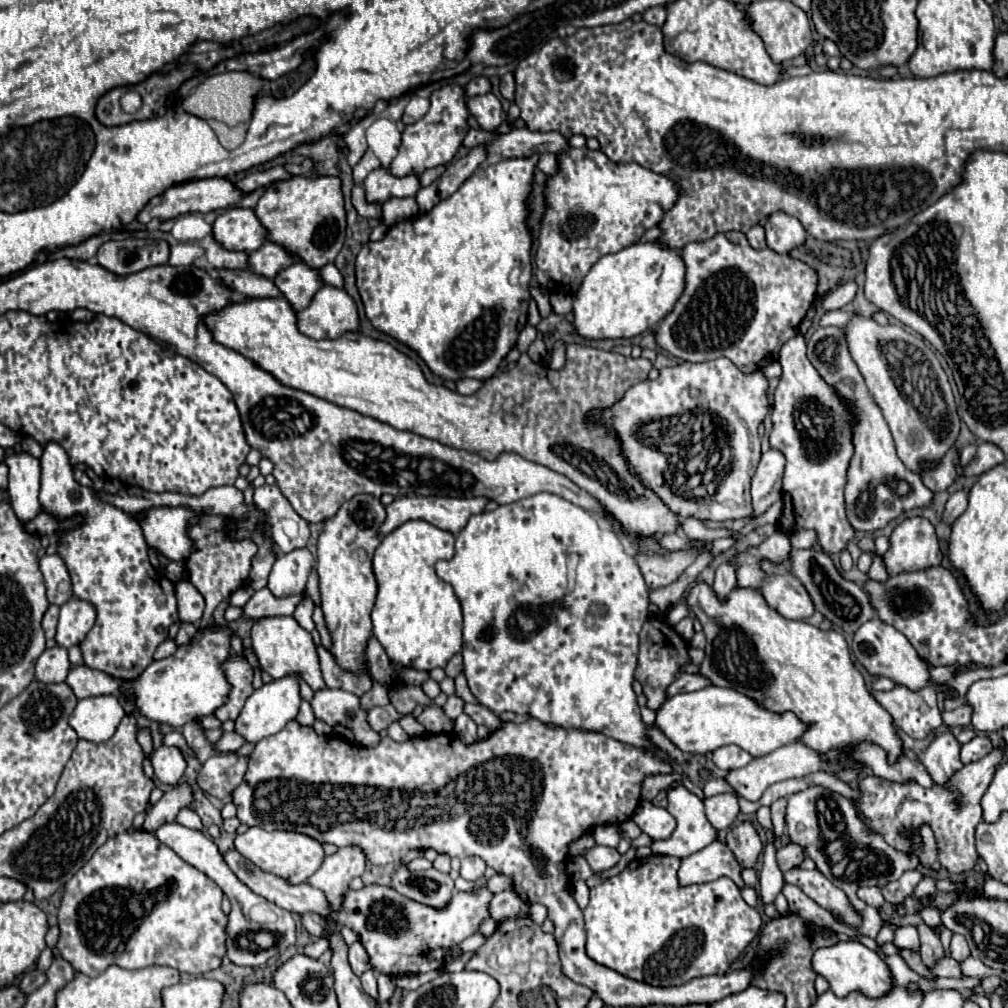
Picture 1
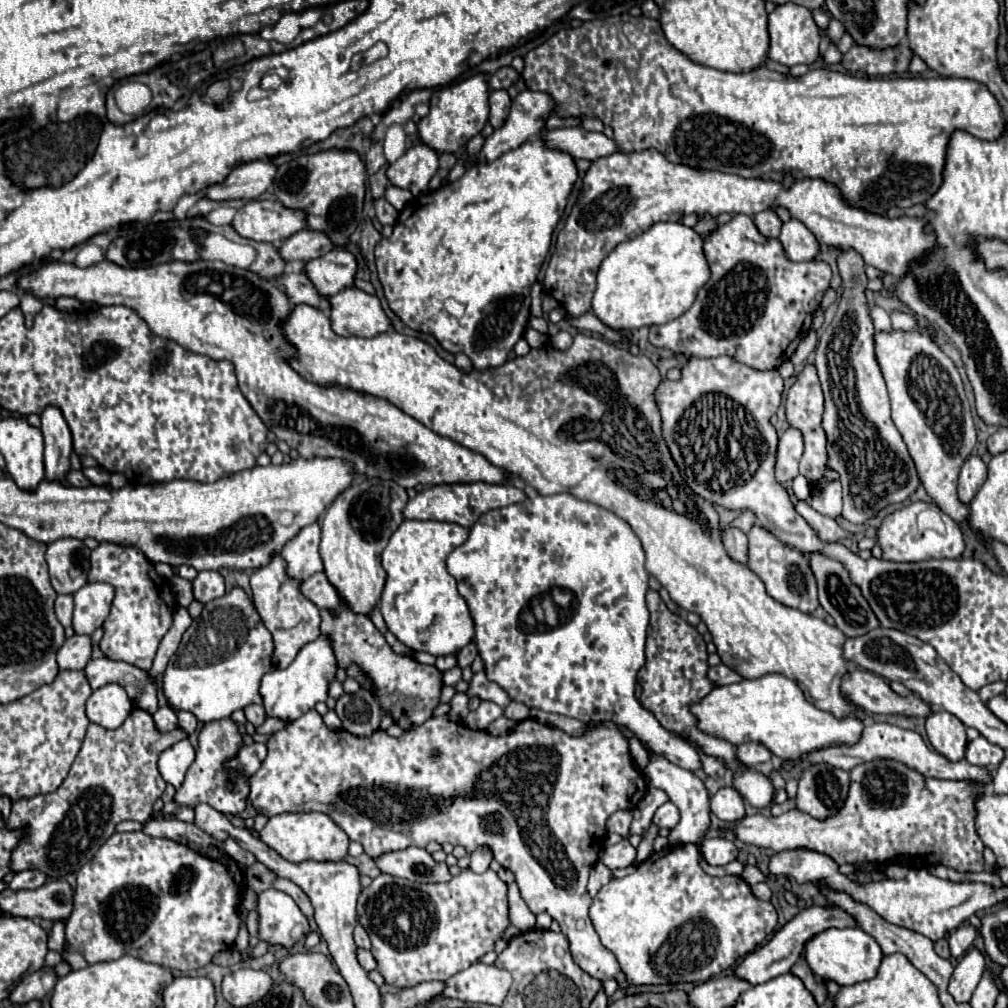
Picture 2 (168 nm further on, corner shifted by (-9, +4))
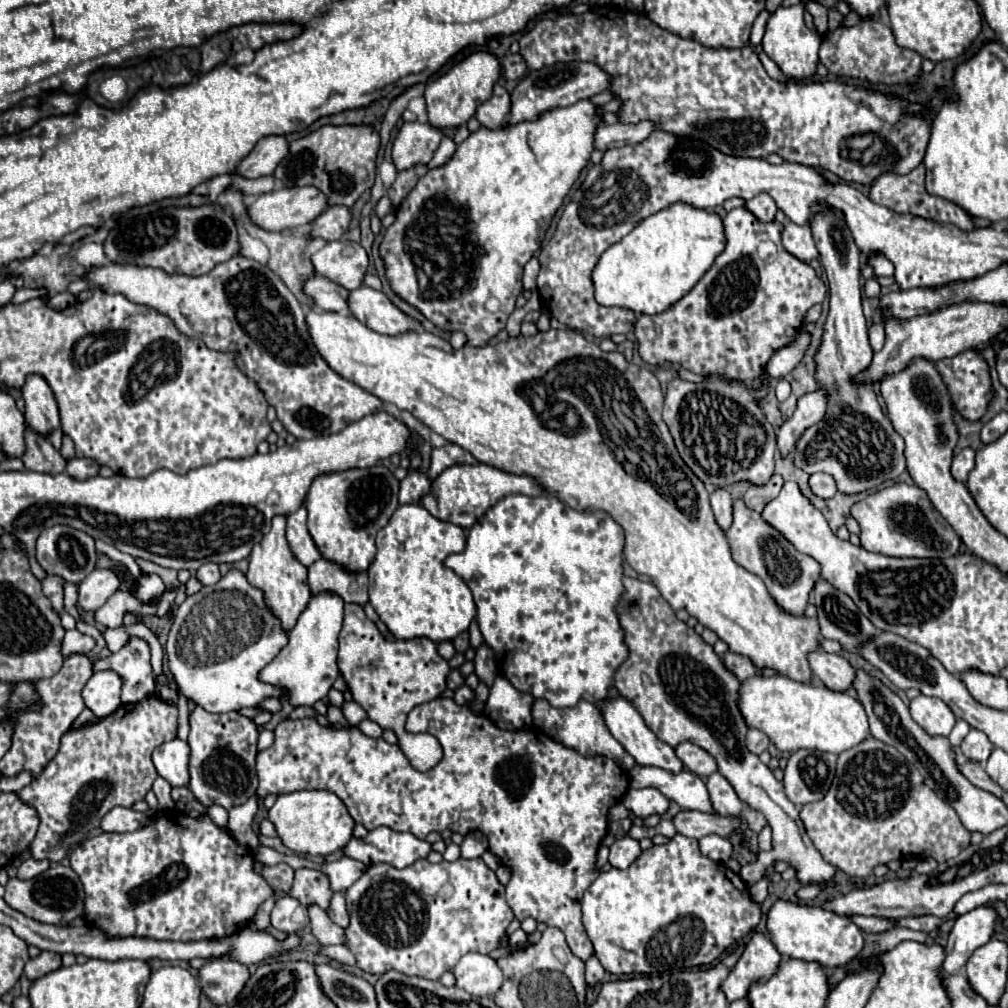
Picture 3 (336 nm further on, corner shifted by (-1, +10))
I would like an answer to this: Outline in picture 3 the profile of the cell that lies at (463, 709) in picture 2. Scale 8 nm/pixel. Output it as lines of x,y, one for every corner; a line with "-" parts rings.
463,684
463,686
459,686
459,688
455,690
453,700
455,700
459,706
465,706
465,704
469,704
469,702
473,700
473,696
475,696
475,694
473,694
473,690
471,690
469,686
465,686
465,684

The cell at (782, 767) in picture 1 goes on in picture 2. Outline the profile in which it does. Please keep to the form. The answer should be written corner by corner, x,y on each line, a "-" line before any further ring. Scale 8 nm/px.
871,718
865,720
865,730
863,730
863,736
857,744
853,744
853,746
831,746
827,750
817,750
817,752
805,756
803,760
809,762
809,764
827,762
835,768
841,768
841,770
849,772
857,764
863,764
863,762
869,762
869,760
881,760
881,758
899,760
899,762
907,764
909,768
921,772
927,778
967,780
967,782
975,782
975,784
981,784
981,786
989,786
991,780
993,780
993,776
987,768
975,768
973,764
967,764
965,758
957,760
957,762
951,762
945,756
939,756
939,752
931,752
917,732
903,730
903,728
897,728
897,726
891,726
891,724
883,724
883,722
873,722

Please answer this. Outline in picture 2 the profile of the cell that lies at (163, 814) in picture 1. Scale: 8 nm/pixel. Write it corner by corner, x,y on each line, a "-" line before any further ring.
231,718
213,720
213,722
203,724
199,732
197,758
189,766
185,782
175,794
175,802
187,804
191,808
199,802
205,802
223,814
241,814
249,798
249,776
241,774
235,768
225,768
225,762
233,760
237,752
241,750
241,746
243,746
243,734
239,732
237,724

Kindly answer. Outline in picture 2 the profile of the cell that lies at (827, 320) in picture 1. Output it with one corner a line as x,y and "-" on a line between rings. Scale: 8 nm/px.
871,308
871,316
873,316
873,324
879,332
889,332
891,330
891,322
889,322
889,314
883,308

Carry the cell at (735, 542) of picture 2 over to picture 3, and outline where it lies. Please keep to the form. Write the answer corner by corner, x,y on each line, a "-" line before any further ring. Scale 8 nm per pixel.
715,490
711,494
711,506
721,530
729,530
733,524
733,500
727,490

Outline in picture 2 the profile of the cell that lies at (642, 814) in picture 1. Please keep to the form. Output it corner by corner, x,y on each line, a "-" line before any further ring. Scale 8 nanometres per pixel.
665,802
655,810
653,816
653,824
657,824
659,828
675,828
675,824
679,822
679,810
675,808
673,802

